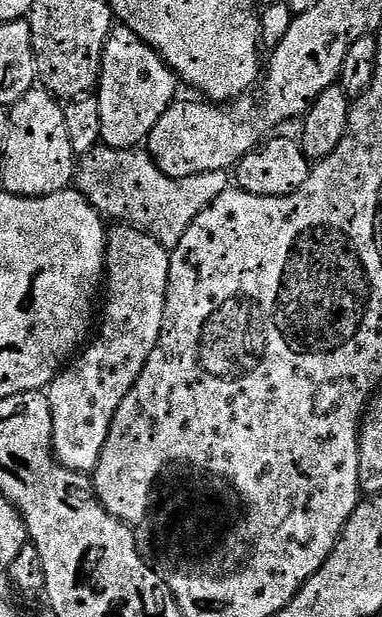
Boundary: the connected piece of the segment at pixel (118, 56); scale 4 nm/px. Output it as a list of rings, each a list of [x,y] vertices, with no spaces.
[[[115,25],[102,57],[102,79],[96,87],[99,102],[101,145],[117,150],[141,147],[168,108],[179,97],[180,79],[166,61],[132,28]]]

